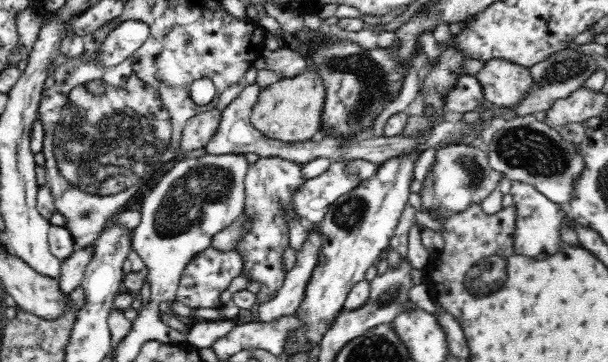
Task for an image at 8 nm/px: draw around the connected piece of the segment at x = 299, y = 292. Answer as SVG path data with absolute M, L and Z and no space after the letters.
M321 228L307 234L296 259L294 268L291 268L284 280L284 285L277 291L273 299L259 307L257 323L277 321L279 317L293 315L300 309L301 300L305 298L306 286L313 276L314 266L317 265L317 255L321 251Z

